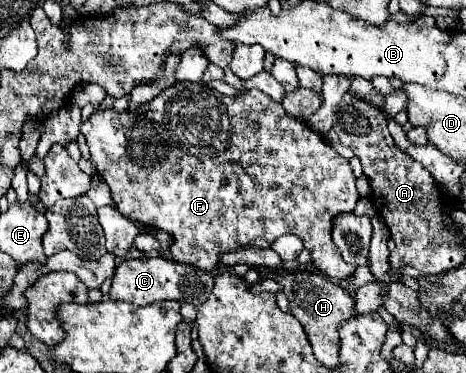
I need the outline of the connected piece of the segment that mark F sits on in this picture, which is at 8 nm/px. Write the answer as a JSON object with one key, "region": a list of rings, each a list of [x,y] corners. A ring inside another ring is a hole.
{"region":[[[175,82],[173,86],[169,86],[165,92],[161,92],[159,96],[155,96],[149,104],[141,106],[139,110],[135,112],[129,112],[129,110],[121,110],[121,112],[115,112],[111,108],[107,110],[95,110],[91,114],[89,120],[85,120],[81,124],[81,134],[85,136],[87,140],[87,146],[91,150],[91,162],[93,166],[97,168],[99,176],[107,182],[107,186],[111,188],[111,198],[113,198],[113,206],[127,218],[131,220],[137,220],[141,224],[147,224],[147,226],[153,226],[153,228],[159,228],[159,230],[165,230],[169,232],[175,242],[173,246],[169,248],[171,252],[171,258],[175,262],[181,262],[181,264],[191,264],[199,270],[205,270],[205,272],[215,272],[221,268],[221,254],[227,254],[227,252],[233,252],[233,250],[239,250],[239,248],[245,248],[249,244],[253,244],[257,238],[263,238],[271,244],[271,240],[277,240],[279,236],[283,234],[297,234],[303,238],[305,242],[305,248],[311,250],[311,258],[313,258],[313,264],[325,272],[331,280],[343,280],[343,278],[349,278],[353,276],[355,272],[355,266],[351,264],[345,264],[337,246],[333,244],[331,240],[331,220],[335,218],[335,214],[343,214],[343,212],[353,212],[355,208],[355,202],[359,200],[359,194],[357,194],[357,188],[355,188],[355,176],[353,176],[353,170],[351,170],[351,164],[349,160],[345,160],[343,156],[339,156],[323,136],[315,134],[305,122],[301,120],[295,120],[293,116],[289,116],[283,106],[275,100],[271,100],[267,94],[263,94],[261,90],[249,90],[241,96],[225,96],[225,94],[219,94],[217,90],[211,90],[207,88],[205,84],[195,84],[195,82]]]}

